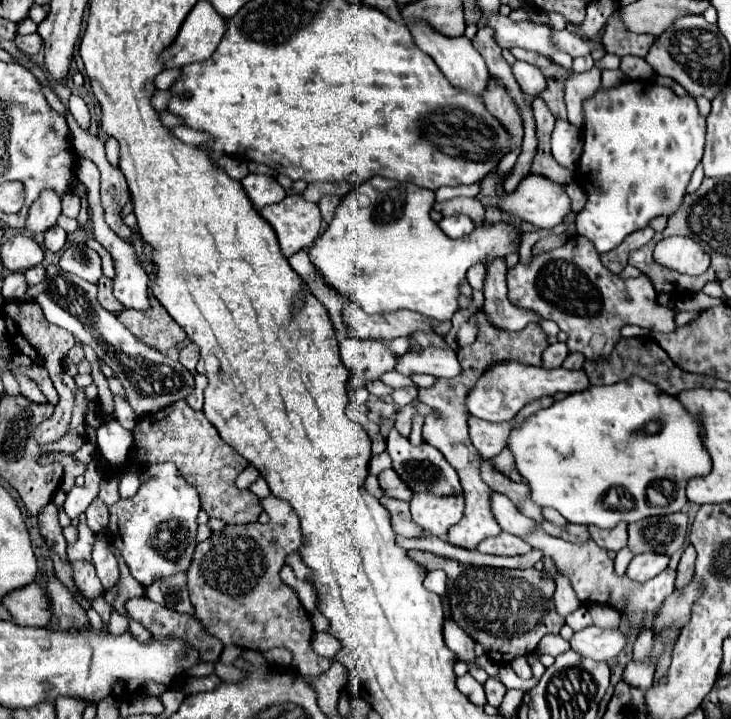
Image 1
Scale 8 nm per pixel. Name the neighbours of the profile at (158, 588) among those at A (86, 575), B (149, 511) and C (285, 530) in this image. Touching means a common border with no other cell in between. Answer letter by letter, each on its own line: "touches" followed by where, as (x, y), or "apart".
A: apart
B: touches (164, 577)
C: touches (188, 593)

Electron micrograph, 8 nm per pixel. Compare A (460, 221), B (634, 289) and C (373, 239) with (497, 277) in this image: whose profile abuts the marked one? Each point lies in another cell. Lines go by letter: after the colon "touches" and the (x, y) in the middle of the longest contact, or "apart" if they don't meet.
A: apart
B: touches (515, 304)
C: touches (495, 260)

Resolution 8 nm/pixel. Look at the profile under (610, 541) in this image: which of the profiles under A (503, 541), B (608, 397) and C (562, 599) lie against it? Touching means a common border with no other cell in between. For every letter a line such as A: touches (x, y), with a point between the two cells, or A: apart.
A: apart
B: touches (607, 528)
C: apart

